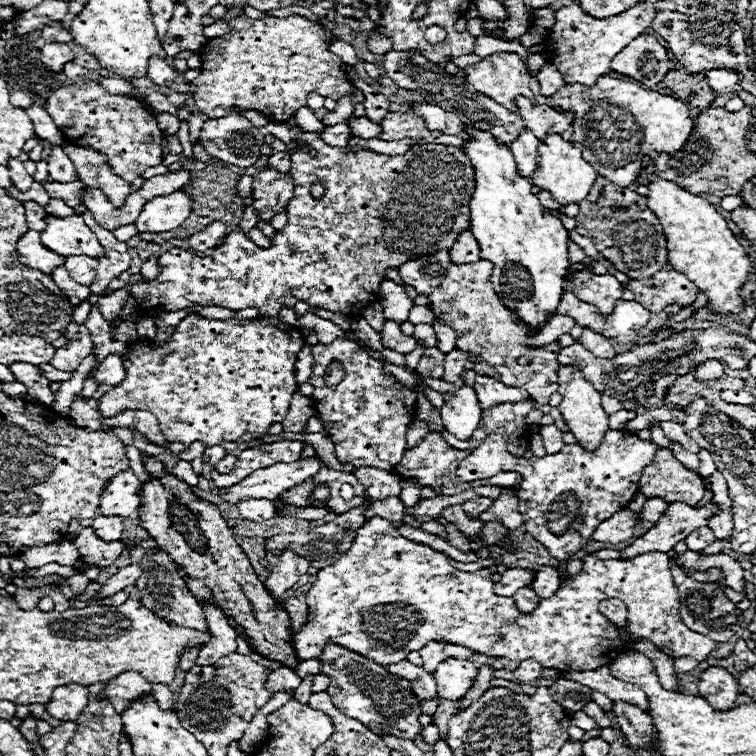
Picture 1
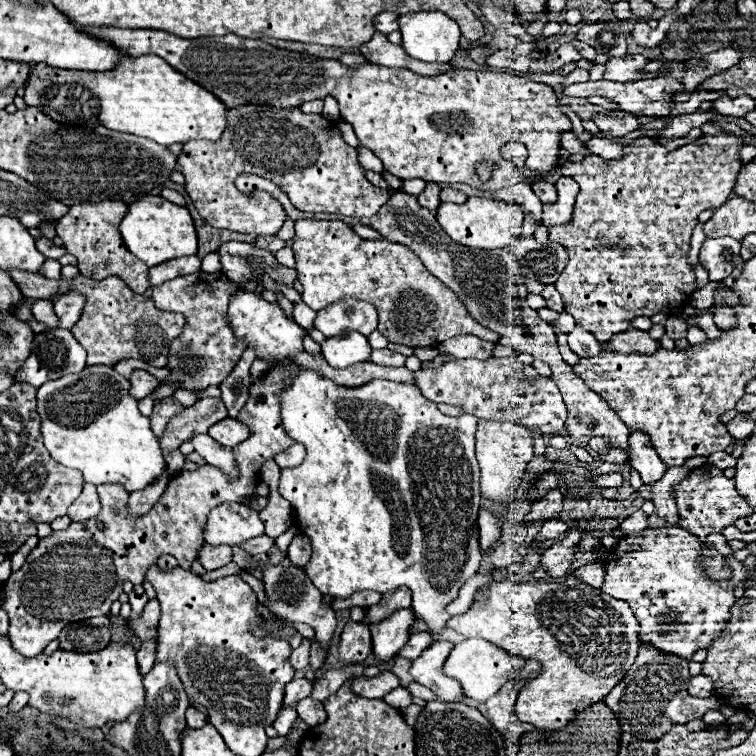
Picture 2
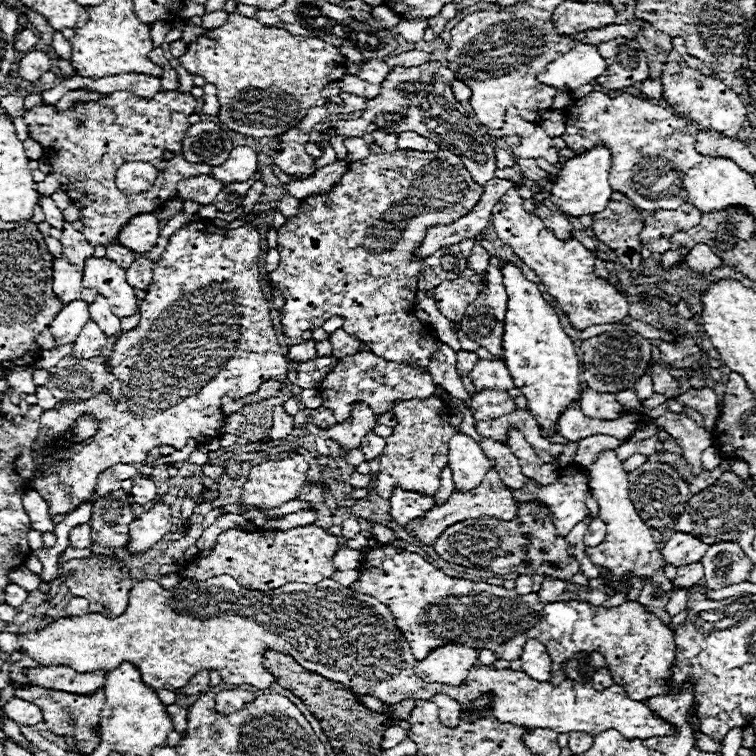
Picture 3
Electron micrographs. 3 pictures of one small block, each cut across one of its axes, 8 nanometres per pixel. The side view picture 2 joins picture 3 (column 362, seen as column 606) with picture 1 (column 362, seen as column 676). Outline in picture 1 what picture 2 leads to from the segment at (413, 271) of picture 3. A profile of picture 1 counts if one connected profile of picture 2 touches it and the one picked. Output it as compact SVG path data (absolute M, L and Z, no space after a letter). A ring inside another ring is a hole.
M314 132L302 134L296 142L314 148L316 156L310 156L306 150L298 150L290 156L294 198L286 208L288 224L272 238L272 246L264 250L244 232L234 230L226 236L224 244L214 248L206 258L170 248L158 258L160 274L154 280L138 280L132 284L138 312L152 316L154 312L176 312L196 304L230 310L260 308L262 316L276 316L282 308L292 308L298 300L304 300L310 310L326 308L346 316L358 316L362 308L376 302L376 292L386 276L386 268L398 268L404 260L416 260L416 256L450 250L456 236L470 228L468 202L476 184L474 168L468 156L456 146L414 144L400 156L386 156L370 150L348 150L348 146L328 146ZM316 180L322 180L326 186L326 194L320 200L310 196L310 184Z

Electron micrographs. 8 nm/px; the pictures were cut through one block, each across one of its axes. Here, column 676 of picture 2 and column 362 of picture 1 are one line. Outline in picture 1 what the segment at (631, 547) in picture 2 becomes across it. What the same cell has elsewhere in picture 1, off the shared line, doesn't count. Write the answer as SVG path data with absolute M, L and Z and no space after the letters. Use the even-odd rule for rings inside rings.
M380 516L366 522L356 532L356 538L348 552L344 552L332 566L326 566L318 572L316 582L306 594L308 622L300 626L300 630L292 636L292 646L296 650L298 662L320 656L326 644L338 644L376 664L388 666L404 660L408 652L424 648L428 640L448 640L448 644L460 644L464 648L470 648L472 652L496 658L508 658L514 662L534 658L546 668L570 668L584 672L612 664L616 656L626 650L618 642L618 628L608 624L608 620L598 612L598 602L604 598L622 600L628 606L628 632L640 638L648 638L666 656L690 656L702 662L716 648L710 638L688 630L682 622L680 596L670 572L668 554L646 552L632 560L598 560L596 554L588 554L584 558L584 568L576 576L568 578L552 598L540 600L534 614L524 616L518 612L514 598L494 594L494 582L488 568L482 568L478 572L460 572L450 564L448 556L434 552L428 546L406 540L404 536L400 536L398 528L394 528Z

